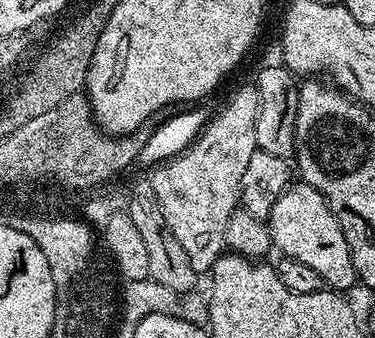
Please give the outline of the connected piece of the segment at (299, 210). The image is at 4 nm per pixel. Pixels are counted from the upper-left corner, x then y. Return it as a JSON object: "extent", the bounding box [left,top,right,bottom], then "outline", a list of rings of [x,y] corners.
{"extent":[267,183,358,291],"outline":[[[304,183],[290,184],[279,195],[275,207],[271,207],[267,224],[273,249],[279,251],[278,254],[299,259],[299,263],[307,263],[307,267],[315,267],[330,290],[346,291],[358,284],[343,227],[339,227],[336,215],[329,210],[328,201],[319,191],[315,191],[315,187]]]}

